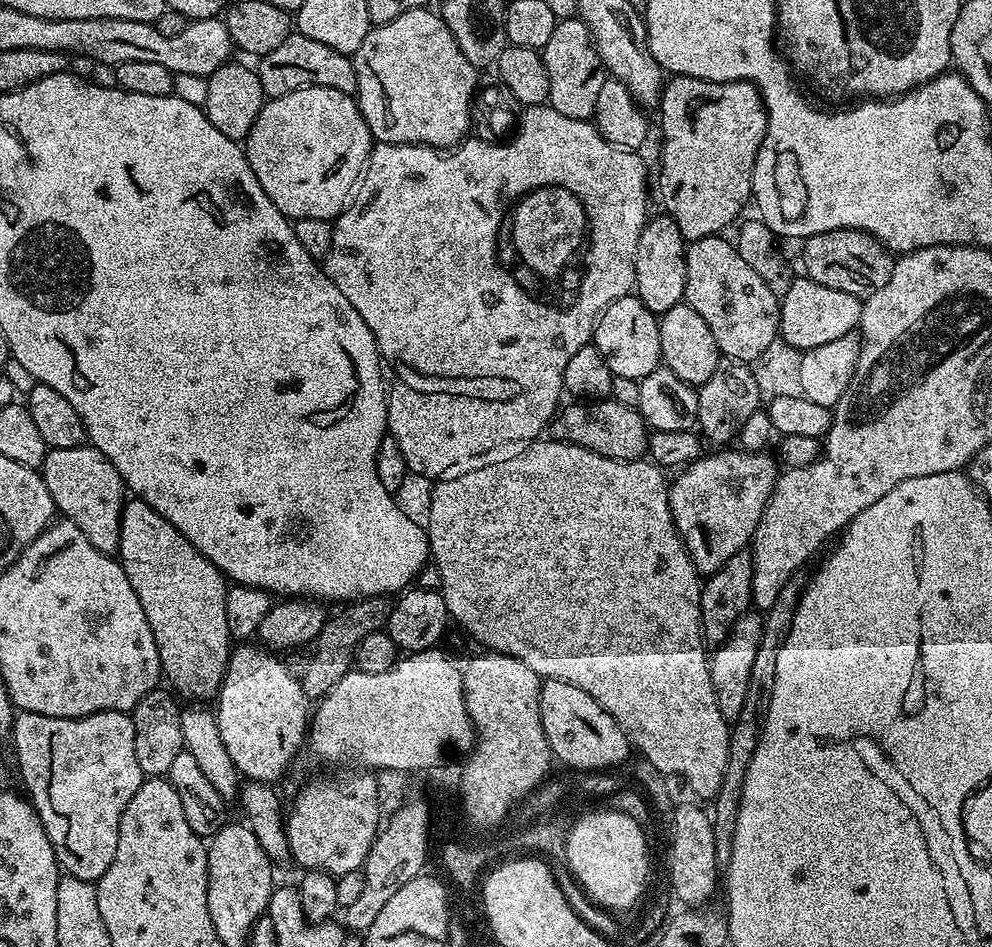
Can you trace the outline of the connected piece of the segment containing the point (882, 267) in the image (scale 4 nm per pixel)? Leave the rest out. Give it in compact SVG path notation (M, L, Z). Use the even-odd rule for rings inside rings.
M839 228L822 234L814 234L803 241L804 244L804 268L803 275L808 276L814 282L822 286L830 286L830 290L846 290L846 294L854 294L861 298L873 296L886 282L890 282L890 274L894 263L893 253L889 252L880 241L870 234L861 232L858 228Z

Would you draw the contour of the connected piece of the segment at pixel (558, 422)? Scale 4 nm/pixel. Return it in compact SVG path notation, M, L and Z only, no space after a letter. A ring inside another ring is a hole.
M611 398L597 399L589 404L570 403L574 404L565 403L554 420L555 435L559 439L615 460L638 460L647 453L650 429L637 409L622 406L617 400Z

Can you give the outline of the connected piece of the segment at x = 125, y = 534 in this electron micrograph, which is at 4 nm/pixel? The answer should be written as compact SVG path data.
M135 498L129 499L125 503L122 514L120 515L120 551L118 553L118 559L122 570L126 570L126 578L130 578L130 586L134 586L134 594L138 594L138 602L142 602L142 610L146 614L146 622L150 622L150 634L154 634L154 642L158 646L158 658L160 659L160 671L163 679L165 681L169 680L173 684L171 687L181 697L184 695L188 699L188 702L211 701L219 693L222 686L230 655L230 637L228 635L228 627L226 626L226 594L228 593L230 584L224 573L218 571L214 566L214 562L206 559L173 524L166 522L166 518L162 518L162 514L158 514L153 510L146 501Z

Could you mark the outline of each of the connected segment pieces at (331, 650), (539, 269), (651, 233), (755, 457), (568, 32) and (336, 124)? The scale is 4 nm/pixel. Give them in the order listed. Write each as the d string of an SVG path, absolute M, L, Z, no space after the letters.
M368 596L365 600L351 601L337 616L329 615L322 630L310 645L306 672L300 677L300 685L309 701L319 701L348 672L353 671L356 647L366 634L381 631L392 613L393 601L388 596Z
M540 187L536 188L534 191L527 193L517 204L519 204L514 212L514 216L510 218L510 224L512 220L512 244L520 256L521 260L536 274L548 278L550 280L558 277L564 270L564 266L569 262L570 258L573 256L576 249L581 249L583 245L586 231L587 231L587 220L585 218L585 210L582 206L580 200L576 195L571 194L565 187Z
M666 214L653 215L638 234L638 250L634 254L636 271L635 295L650 311L657 314L684 300L686 286L686 241L676 223Z
M716 450L713 456L711 454L701 456L693 464L677 471L676 481L673 479L668 486L668 501L676 529L684 540L688 556L694 562L696 571L701 574L717 572L730 558L730 554L738 554L738 550L749 547L778 475L777 461L773 457L772 461L767 456L767 451L724 451L728 450Z
M579 18L557 19L554 34L550 34L550 42L546 42L542 55L546 78L550 78L548 103L558 110L558 114L566 114L566 118L592 120L596 115L598 93L602 91L606 79L596 43L592 40L592 31Z
M310 86L271 97L258 114L254 126L250 126L250 134L242 147L244 157L250 162L250 170L254 170L254 178L258 178L258 186L266 190L266 198L278 206L281 214L291 221L318 218L332 222L349 203L368 163L374 141L359 104L349 93L330 90L326 86Z

